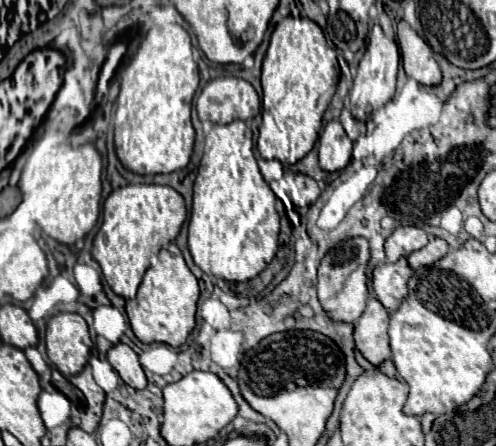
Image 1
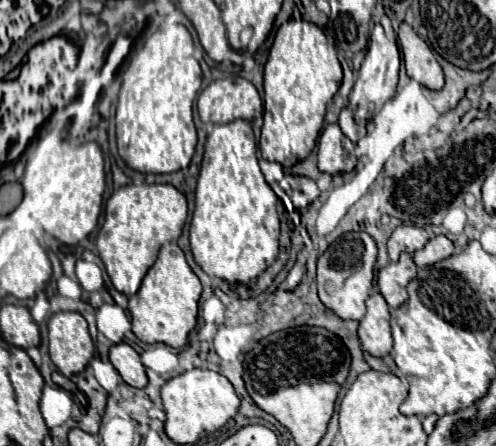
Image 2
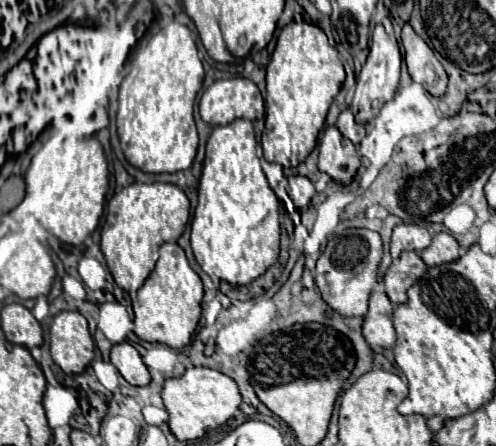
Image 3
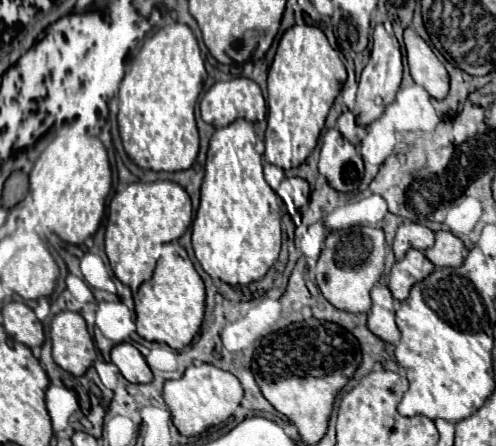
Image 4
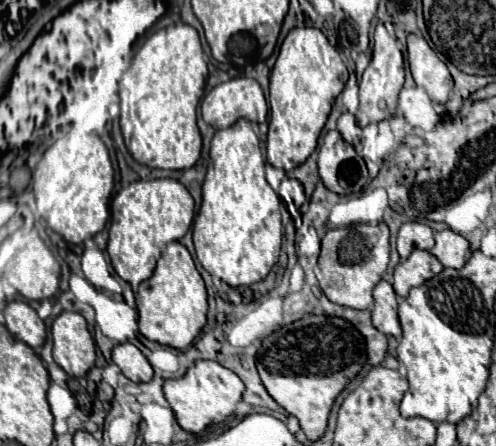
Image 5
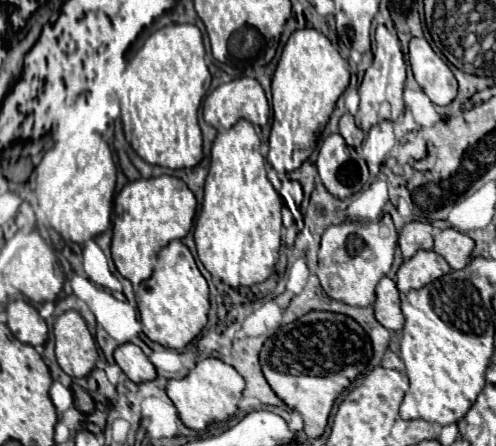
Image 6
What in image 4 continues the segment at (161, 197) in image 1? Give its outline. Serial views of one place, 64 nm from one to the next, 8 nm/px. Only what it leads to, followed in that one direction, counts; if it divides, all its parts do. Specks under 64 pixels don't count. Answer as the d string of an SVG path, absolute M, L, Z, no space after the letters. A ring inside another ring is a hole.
M170 180L160 182L134 182L118 192L108 206L106 224L106 254L116 278L130 286L134 292L144 280L152 278L156 266L154 246L178 240L192 222L192 202L188 192Z

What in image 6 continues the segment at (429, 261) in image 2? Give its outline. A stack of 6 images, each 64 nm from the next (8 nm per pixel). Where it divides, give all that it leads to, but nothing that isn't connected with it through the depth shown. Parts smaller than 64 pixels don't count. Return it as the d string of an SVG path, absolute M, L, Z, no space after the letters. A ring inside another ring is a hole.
M434 228L434 252L440 254L450 268L460 270L468 264L470 254L474 250L474 240L454 228L438 230Z

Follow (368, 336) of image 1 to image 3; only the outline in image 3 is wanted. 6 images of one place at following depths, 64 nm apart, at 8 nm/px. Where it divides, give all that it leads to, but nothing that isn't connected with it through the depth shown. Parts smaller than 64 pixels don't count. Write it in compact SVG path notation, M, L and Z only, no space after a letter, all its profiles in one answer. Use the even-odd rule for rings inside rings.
M372 292L370 294L370 310L364 316L364 338L374 350L392 348L396 344L396 330L392 326L392 312L394 306L388 300L386 292Z

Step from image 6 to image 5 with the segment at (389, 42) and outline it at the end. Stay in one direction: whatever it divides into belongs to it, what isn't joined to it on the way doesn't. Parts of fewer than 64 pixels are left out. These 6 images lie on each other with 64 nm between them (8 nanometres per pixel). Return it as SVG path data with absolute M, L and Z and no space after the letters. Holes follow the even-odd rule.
M384 24L376 26L374 32L374 52L372 52L372 62L368 64L368 68L362 74L360 80L360 108L356 112L356 122L360 128L372 124L372 122L380 122L386 118L392 118L396 114L396 106L398 106L398 94L402 90L404 84L404 58L402 58L402 50L400 44L396 40L396 36L388 34ZM380 102L386 102L386 110L380 108Z

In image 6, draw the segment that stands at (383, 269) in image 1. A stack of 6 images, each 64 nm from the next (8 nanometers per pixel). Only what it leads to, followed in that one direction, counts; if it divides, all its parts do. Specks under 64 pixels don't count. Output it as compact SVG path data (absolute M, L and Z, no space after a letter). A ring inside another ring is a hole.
M420 250L398 268L396 286L402 294L408 294L410 290L422 288L448 272L450 272L450 266L440 254L432 250Z

